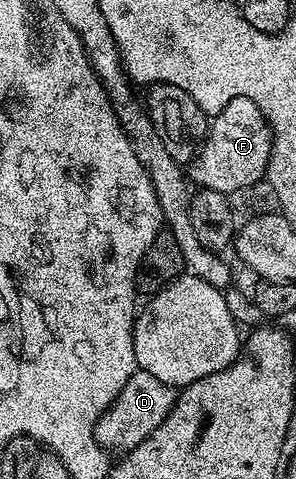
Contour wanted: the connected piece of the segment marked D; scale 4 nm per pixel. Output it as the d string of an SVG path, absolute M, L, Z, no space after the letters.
M140 370L133 372L131 378L127 378L127 386L119 390L109 408L99 418L93 436L101 443L102 448L124 454L129 449L139 446L139 442L146 440L163 422L163 418L171 414L178 395L178 389L159 382L159 378L154 378L152 374Z

